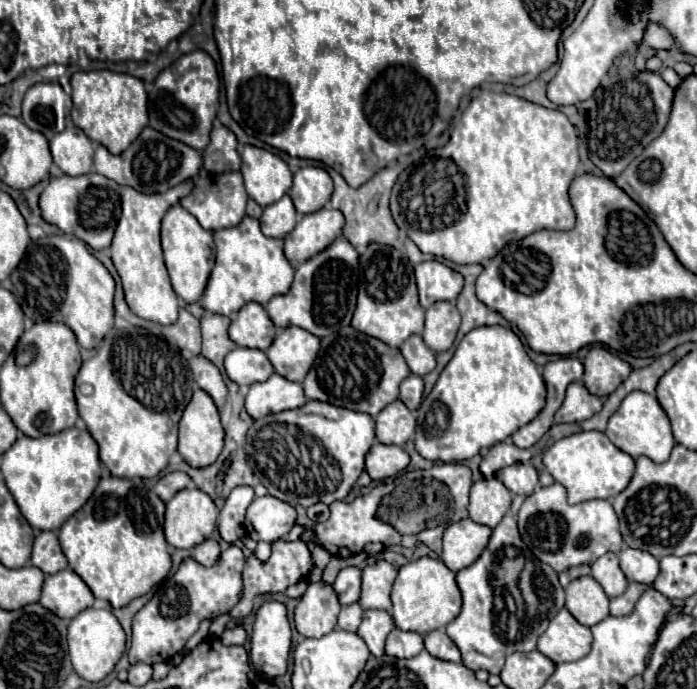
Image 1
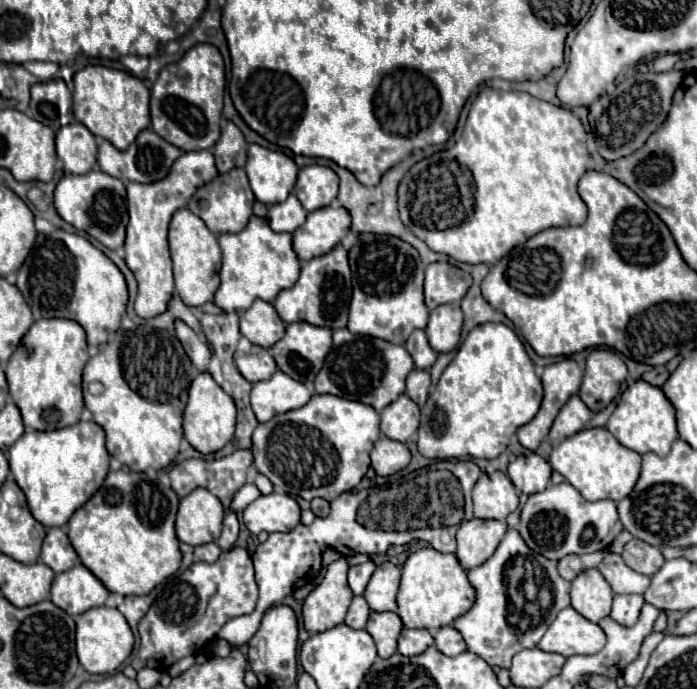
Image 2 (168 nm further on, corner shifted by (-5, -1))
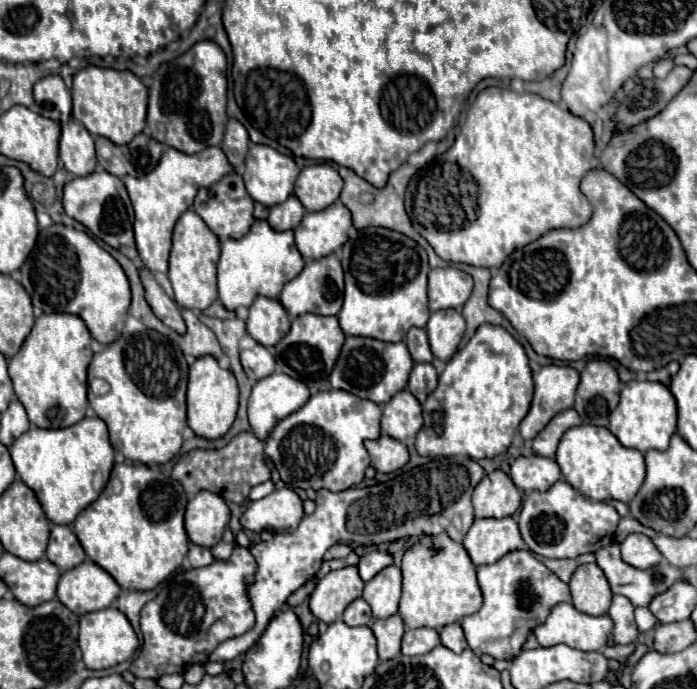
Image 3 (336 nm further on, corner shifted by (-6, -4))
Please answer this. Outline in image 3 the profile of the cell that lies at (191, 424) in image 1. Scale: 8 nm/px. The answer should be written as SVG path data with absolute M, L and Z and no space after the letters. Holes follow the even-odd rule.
M210 355L196 359L188 377L188 427L204 439L220 439L228 433L238 411L238 385L232 371L222 369Z

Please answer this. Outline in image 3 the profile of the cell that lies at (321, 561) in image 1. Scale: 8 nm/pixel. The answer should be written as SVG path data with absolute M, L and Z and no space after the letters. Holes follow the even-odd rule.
M332 545L332 547L326 551L324 559L326 559L326 561L330 561L330 559L344 559L350 551L352 551L352 549L350 549L348 545Z

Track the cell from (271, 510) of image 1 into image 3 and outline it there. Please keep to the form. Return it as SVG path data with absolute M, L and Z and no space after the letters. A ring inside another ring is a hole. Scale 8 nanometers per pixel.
M276 489L268 497L260 501L252 501L248 509L242 513L240 523L244 529L260 533L260 531L290 531L296 529L302 521L302 501L300 497L288 489Z

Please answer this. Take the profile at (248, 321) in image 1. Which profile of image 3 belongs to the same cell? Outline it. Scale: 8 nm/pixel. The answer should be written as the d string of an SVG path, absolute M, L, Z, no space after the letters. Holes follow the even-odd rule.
M258 297L250 307L246 329L248 335L260 345L274 347L290 331L290 319L278 301Z

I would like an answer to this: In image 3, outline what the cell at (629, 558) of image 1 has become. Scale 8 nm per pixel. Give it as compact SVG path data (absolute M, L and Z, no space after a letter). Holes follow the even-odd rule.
M628 535L622 543L622 559L638 569L646 569L646 567L656 567L662 561L662 553L654 547L654 543L646 537L646 535Z

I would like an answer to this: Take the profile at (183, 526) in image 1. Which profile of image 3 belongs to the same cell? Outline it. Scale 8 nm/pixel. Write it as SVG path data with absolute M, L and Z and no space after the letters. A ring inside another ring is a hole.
M200 491L186 505L184 527L188 539L200 547L214 547L230 521L230 509L224 499L210 491Z

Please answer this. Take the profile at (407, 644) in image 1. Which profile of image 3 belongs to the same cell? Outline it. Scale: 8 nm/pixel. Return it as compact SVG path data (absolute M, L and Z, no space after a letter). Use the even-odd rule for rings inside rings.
M406 629L402 637L402 655L424 655L440 645L440 637L434 629Z

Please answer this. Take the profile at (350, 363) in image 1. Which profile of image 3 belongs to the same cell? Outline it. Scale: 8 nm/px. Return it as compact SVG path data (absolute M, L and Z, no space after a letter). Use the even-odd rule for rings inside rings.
M346 337L340 357L330 373L334 389L348 391L362 399L370 399L378 405L388 403L398 391L406 389L406 379L414 367L414 361L404 343L384 343L366 337Z

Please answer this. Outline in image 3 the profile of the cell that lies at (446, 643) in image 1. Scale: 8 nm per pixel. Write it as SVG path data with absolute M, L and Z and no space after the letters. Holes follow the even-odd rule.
M458 623L446 625L446 627L440 631L440 641L442 641L444 647L448 647L448 649L454 651L454 653L462 653L462 651L468 647L468 643L466 643L466 639L464 639L464 631L462 631L462 627L460 627Z

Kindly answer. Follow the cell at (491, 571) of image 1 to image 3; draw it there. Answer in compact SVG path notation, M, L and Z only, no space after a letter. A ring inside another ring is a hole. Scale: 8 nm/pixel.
M528 549L510 551L492 565L480 565L476 567L476 575L484 595L484 605L478 613L464 617L460 625L470 649L478 657L488 653L494 659L514 661L528 635L534 631L534 627L546 621L546 615L550 615L552 607L570 601L568 585L560 581Z

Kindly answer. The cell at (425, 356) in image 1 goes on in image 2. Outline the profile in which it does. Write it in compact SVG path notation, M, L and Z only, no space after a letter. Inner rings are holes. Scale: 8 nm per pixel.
M415 330L415 332L407 338L405 348L407 348L407 352L411 354L411 358L413 358L413 362L415 362L417 368L425 368L425 370L427 370L427 368L431 368L433 362L437 360L437 352L429 346L427 336L425 336L423 330Z

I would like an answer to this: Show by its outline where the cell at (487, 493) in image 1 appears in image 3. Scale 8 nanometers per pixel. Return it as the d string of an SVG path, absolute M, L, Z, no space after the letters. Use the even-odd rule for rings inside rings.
M492 471L484 475L472 495L474 513L482 517L510 517L520 509L520 491L514 487L512 479L504 471Z

